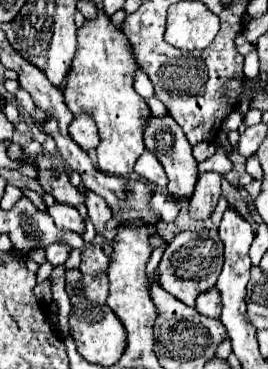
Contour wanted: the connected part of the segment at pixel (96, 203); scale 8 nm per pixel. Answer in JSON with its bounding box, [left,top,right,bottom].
[84,191,112,229]

